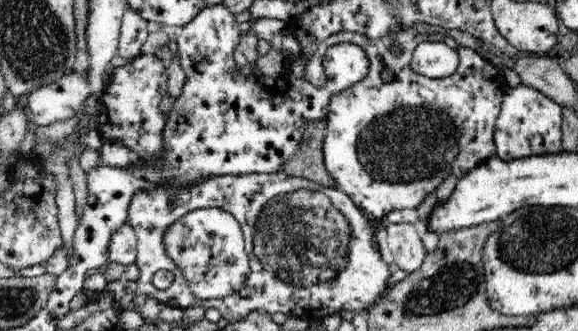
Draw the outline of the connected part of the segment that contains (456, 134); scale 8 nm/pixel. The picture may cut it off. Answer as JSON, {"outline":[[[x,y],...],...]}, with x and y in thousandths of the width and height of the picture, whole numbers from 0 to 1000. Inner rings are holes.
{"outline":[[[716,85],[680,100],[654,118],[640,118],[631,106],[588,94],[564,112],[547,142],[533,196],[526,202],[528,239],[543,263],[561,263],[567,233],[557,199],[557,178],[567,142],[585,130],[612,130],[621,136],[637,169],[638,224],[606,266],[573,287],[567,308],[566,399],[559,426],[559,483],[571,535],[581,550],[580,571],[599,583],[612,622],[647,662],[666,665],[680,631],[723,631],[739,589],[754,577],[761,553],[779,526],[789,547],[803,535],[832,489],[858,471],[858,441],[853,417],[856,366],[867,332],[867,311],[882,269],[867,211],[844,181],[834,175],[815,145],[796,139],[775,103],[721,97]],[[732,124],[768,127],[789,151],[794,196],[789,221],[765,242],[747,242],[711,211],[708,190],[718,142]],[[675,136],[694,136],[696,160],[682,163]],[[661,208],[678,208],[682,239],[661,242]]]}

